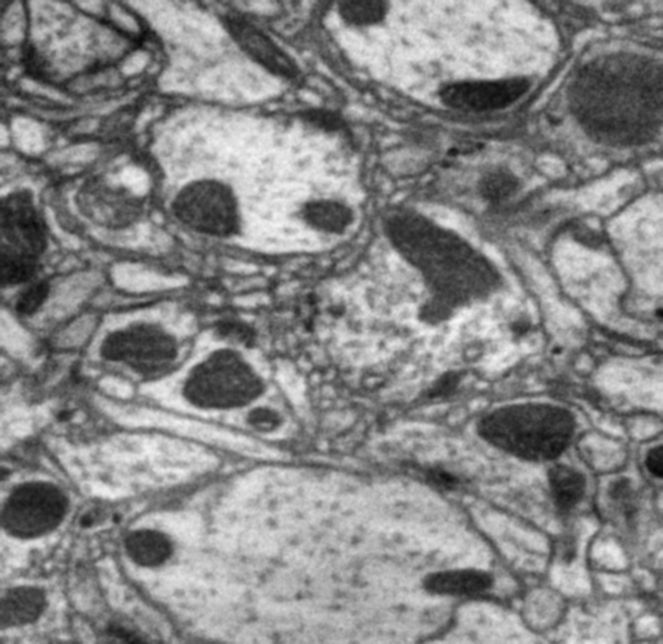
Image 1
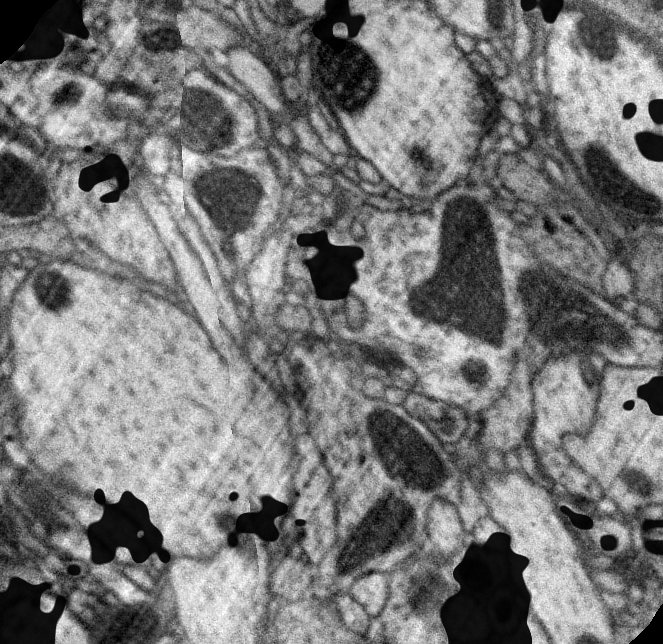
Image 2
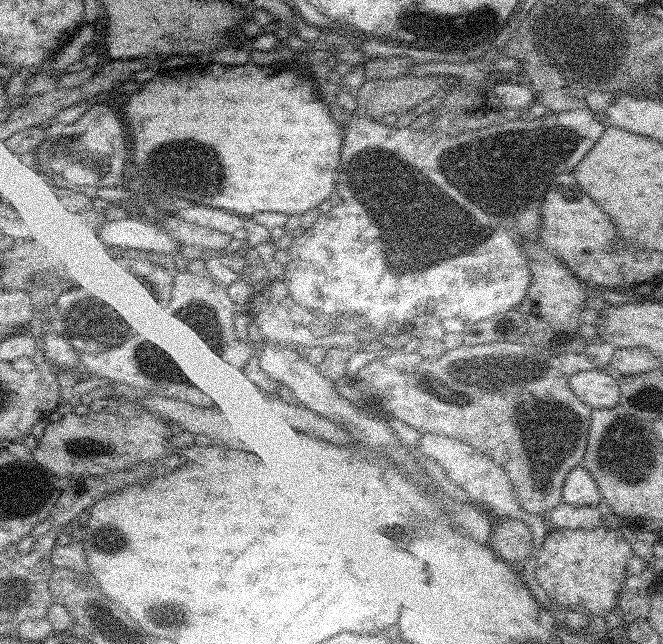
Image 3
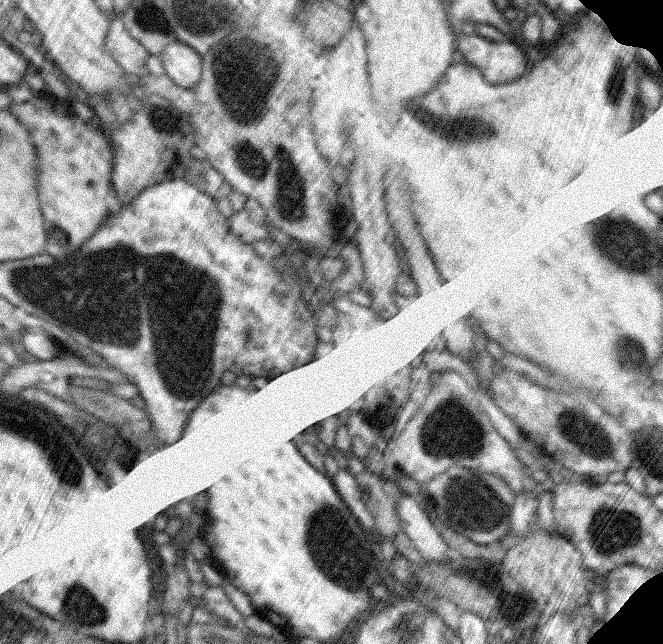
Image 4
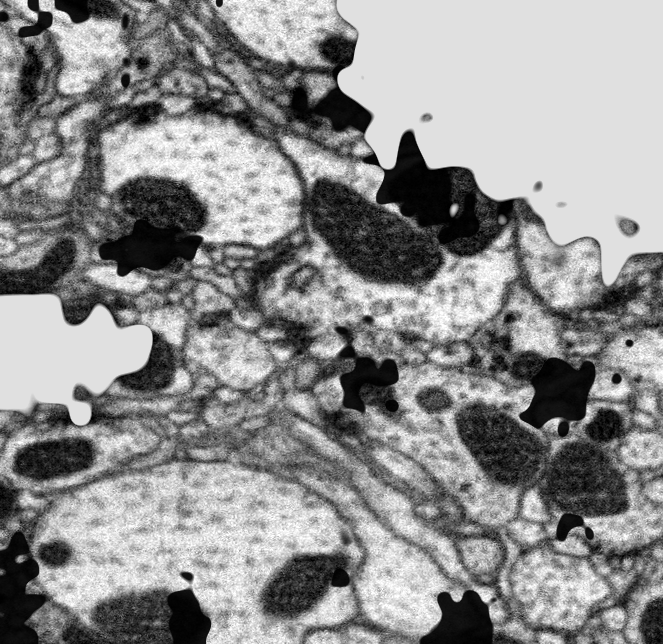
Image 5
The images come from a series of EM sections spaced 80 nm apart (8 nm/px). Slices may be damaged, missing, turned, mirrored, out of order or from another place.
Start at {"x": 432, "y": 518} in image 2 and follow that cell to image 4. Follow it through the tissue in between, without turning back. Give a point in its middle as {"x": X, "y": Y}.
{"x": 184, "y": 66}

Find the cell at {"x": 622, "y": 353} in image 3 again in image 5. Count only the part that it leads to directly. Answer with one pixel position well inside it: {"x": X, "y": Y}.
{"x": 605, "y": 385}

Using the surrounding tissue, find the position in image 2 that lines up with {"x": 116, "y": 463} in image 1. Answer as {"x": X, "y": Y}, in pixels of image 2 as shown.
{"x": 98, "y": 215}

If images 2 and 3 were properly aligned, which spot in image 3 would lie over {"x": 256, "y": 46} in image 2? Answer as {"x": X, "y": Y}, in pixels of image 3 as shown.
{"x": 101, "y": 213}

